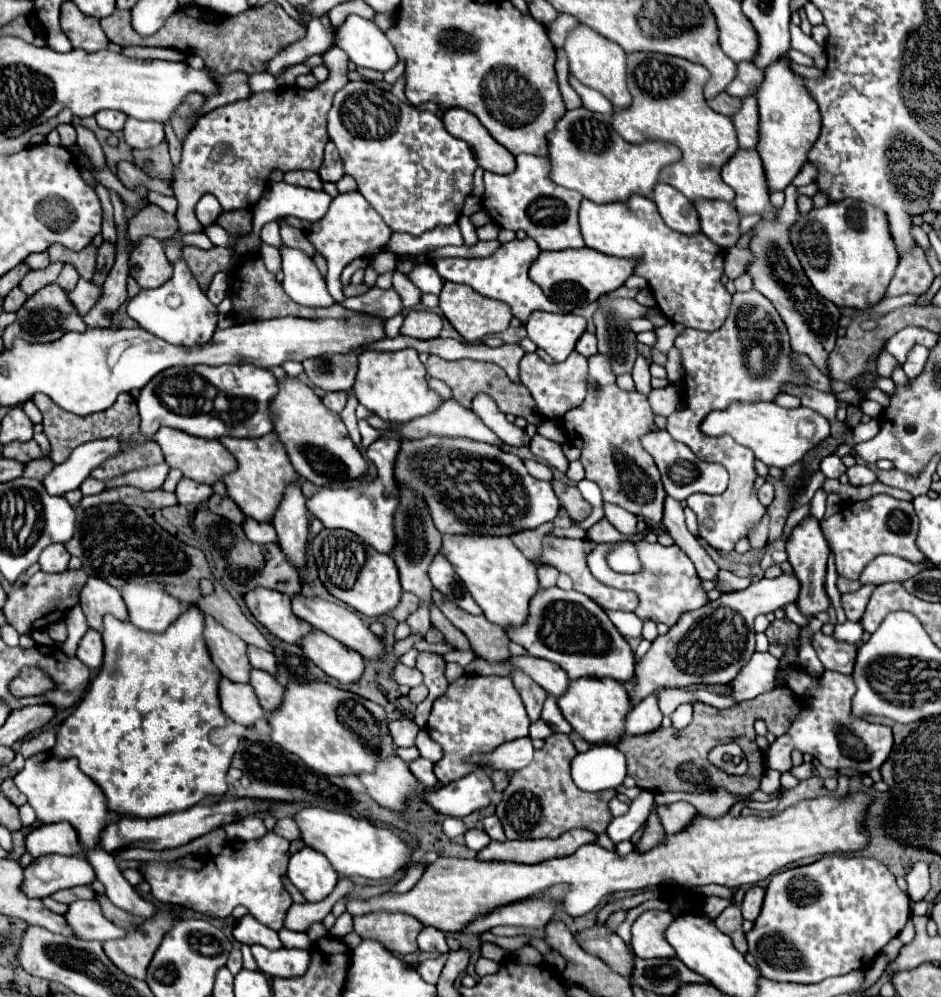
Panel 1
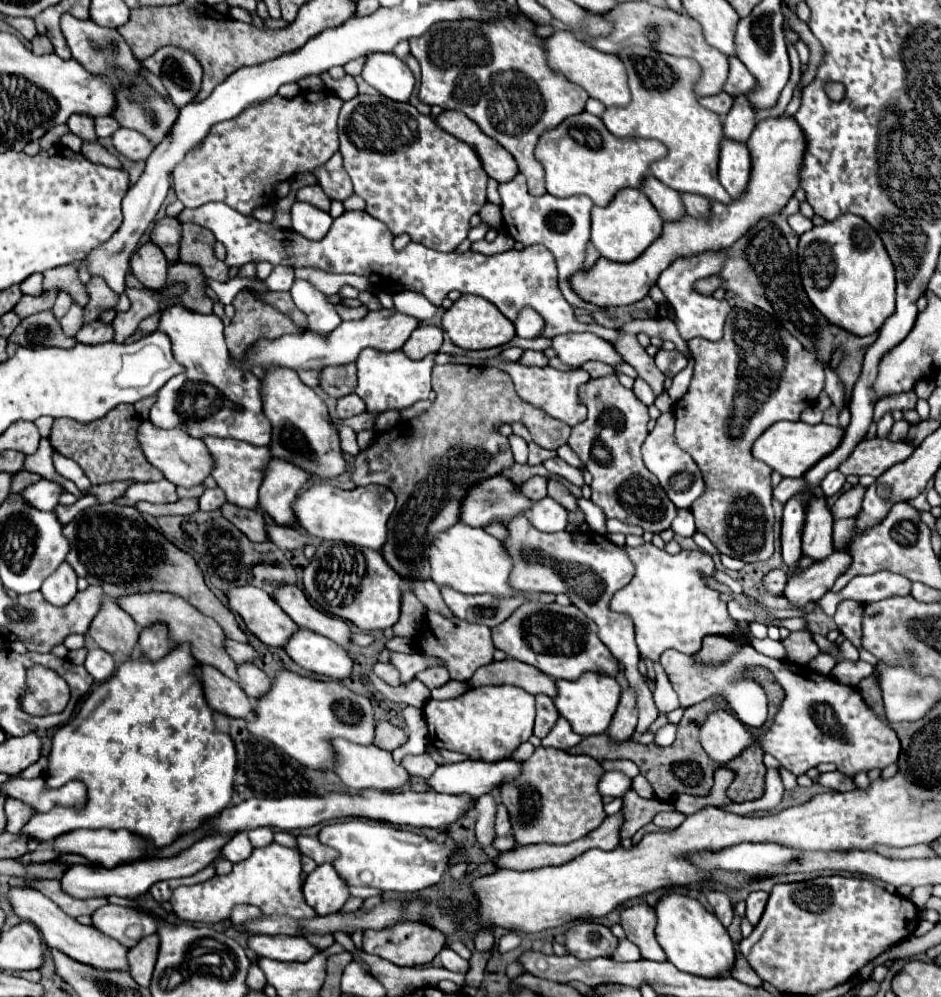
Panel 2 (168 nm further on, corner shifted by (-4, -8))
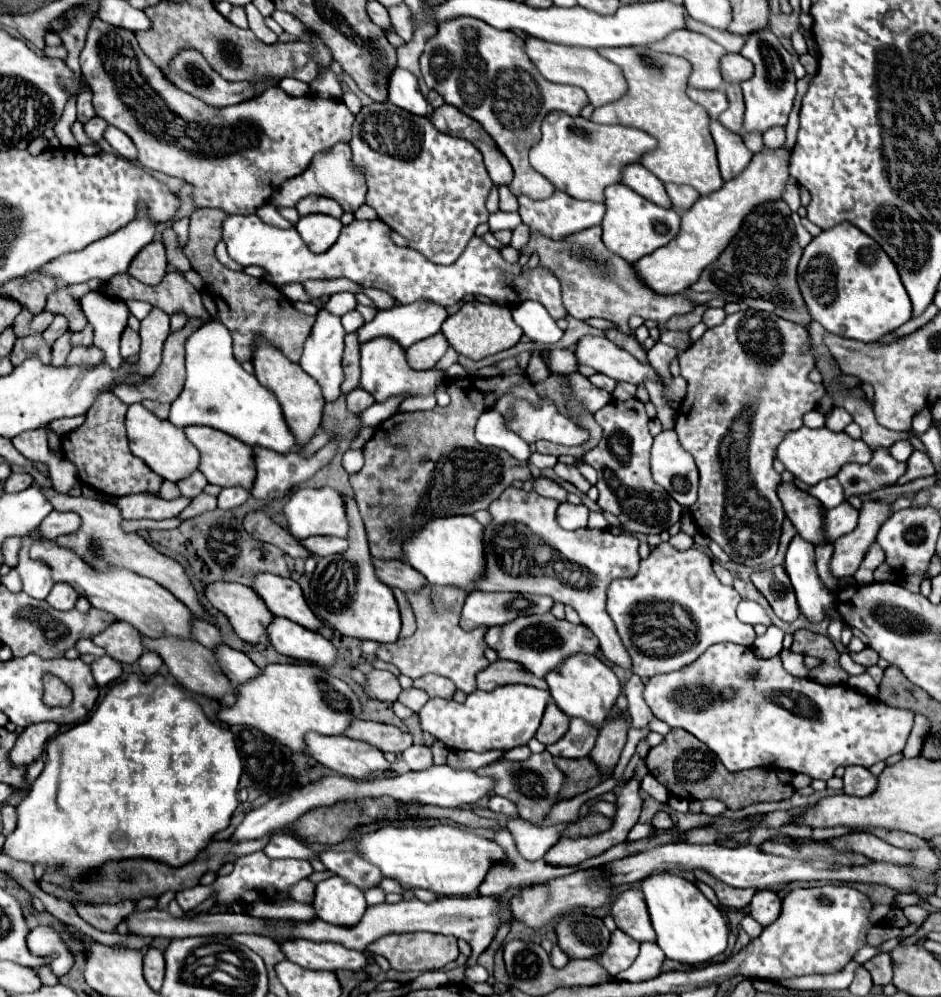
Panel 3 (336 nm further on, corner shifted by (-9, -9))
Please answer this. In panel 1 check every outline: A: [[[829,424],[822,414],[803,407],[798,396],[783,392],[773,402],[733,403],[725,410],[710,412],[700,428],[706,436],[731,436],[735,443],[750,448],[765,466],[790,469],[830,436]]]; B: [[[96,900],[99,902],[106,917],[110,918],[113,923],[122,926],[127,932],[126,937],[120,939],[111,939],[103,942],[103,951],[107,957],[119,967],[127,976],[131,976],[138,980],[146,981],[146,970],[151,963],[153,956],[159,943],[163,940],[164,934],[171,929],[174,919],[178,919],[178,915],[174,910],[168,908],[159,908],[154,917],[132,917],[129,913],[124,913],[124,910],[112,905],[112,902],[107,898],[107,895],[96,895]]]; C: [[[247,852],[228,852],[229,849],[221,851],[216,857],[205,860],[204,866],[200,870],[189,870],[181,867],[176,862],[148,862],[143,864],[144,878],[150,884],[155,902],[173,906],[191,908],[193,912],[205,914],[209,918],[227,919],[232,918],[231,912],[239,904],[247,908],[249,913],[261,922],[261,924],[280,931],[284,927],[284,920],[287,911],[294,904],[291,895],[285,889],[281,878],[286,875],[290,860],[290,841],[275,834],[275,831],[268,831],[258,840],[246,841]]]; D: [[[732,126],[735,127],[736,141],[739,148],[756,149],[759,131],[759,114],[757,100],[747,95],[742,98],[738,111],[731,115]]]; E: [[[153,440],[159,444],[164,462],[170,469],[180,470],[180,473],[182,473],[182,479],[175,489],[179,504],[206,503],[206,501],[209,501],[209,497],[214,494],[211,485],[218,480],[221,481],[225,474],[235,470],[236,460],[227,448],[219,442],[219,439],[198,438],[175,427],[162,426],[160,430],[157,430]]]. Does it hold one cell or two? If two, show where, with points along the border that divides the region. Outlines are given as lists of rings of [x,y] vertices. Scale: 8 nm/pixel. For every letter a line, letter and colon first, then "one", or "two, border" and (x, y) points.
A: two, border (774, 400), (777, 404), (787, 408), (801, 405)
B: one
C: one
D: one
E: two, border (182, 477), (189, 477), (192, 480), (210, 485)

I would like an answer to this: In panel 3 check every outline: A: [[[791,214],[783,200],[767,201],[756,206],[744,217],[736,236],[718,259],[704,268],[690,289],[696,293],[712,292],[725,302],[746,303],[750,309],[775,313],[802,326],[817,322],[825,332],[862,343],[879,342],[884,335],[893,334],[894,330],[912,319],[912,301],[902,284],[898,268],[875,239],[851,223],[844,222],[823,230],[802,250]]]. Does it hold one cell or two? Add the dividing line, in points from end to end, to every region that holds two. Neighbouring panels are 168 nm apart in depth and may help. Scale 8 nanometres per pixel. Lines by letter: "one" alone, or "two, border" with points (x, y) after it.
A: two, border (803, 250), (797, 263), (796, 281), (807, 312), (813, 321)

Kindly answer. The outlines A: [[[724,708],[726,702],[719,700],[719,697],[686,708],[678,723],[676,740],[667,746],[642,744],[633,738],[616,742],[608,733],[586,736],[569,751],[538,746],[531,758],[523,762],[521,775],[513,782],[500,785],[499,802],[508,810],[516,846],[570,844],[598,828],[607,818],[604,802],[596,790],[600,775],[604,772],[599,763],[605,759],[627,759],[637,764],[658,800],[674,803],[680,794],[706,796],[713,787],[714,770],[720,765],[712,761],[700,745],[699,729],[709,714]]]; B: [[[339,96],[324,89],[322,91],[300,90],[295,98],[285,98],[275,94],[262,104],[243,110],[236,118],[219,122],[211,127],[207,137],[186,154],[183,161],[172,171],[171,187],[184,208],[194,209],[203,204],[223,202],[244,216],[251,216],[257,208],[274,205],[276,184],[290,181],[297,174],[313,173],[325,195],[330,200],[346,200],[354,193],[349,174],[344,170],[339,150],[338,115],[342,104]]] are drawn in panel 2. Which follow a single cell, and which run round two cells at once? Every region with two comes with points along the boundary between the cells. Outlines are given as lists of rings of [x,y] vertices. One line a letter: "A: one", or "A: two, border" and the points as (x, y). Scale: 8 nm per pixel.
A: two, border (567, 752), (590, 755), (600, 762)
B: two, border (337, 150), (325, 162), (313, 172)

